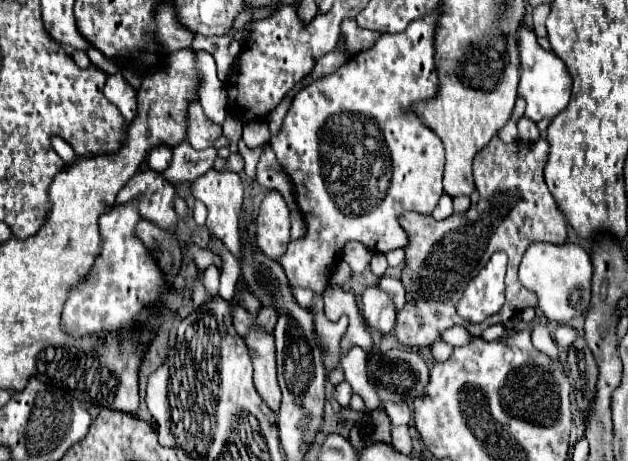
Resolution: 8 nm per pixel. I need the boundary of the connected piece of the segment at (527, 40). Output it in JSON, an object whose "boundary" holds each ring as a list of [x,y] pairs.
{"boundary":[[[520,24],[518,28],[518,52],[520,52],[520,86],[518,86],[518,96],[526,100],[526,118],[532,122],[540,122],[542,118],[556,118],[570,102],[570,92],[572,92],[572,82],[570,74],[564,66],[564,62],[552,54],[546,52],[538,44],[538,36],[534,30],[530,30],[526,24]]]}

